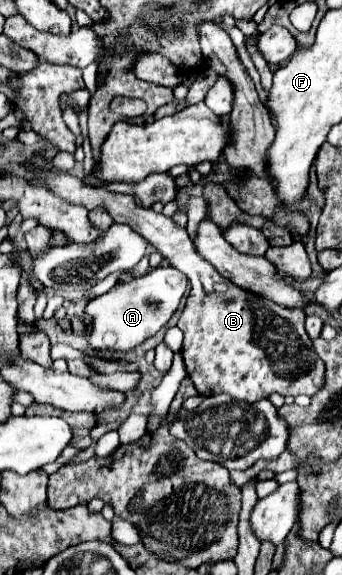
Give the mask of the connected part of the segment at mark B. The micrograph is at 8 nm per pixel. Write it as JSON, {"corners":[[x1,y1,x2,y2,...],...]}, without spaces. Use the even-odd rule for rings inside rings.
{"corners":[[25,163,25,169,43,187,69,203,81,205,87,211,105,207,117,223,121,221,139,235,145,235,145,239,149,239,149,243,189,279,191,291,177,327,185,335,181,355,199,395,211,397,227,393,235,399,257,403,269,399,273,393,283,397,297,397,301,393,315,395,323,385,325,363,317,359,317,353,313,351,313,343,303,327,305,313,301,309,277,307,277,303,229,283,193,251,193,243,183,227,175,225,163,213,139,207,131,195,111,193,103,187,83,183,65,171,43,169,35,163]]}

